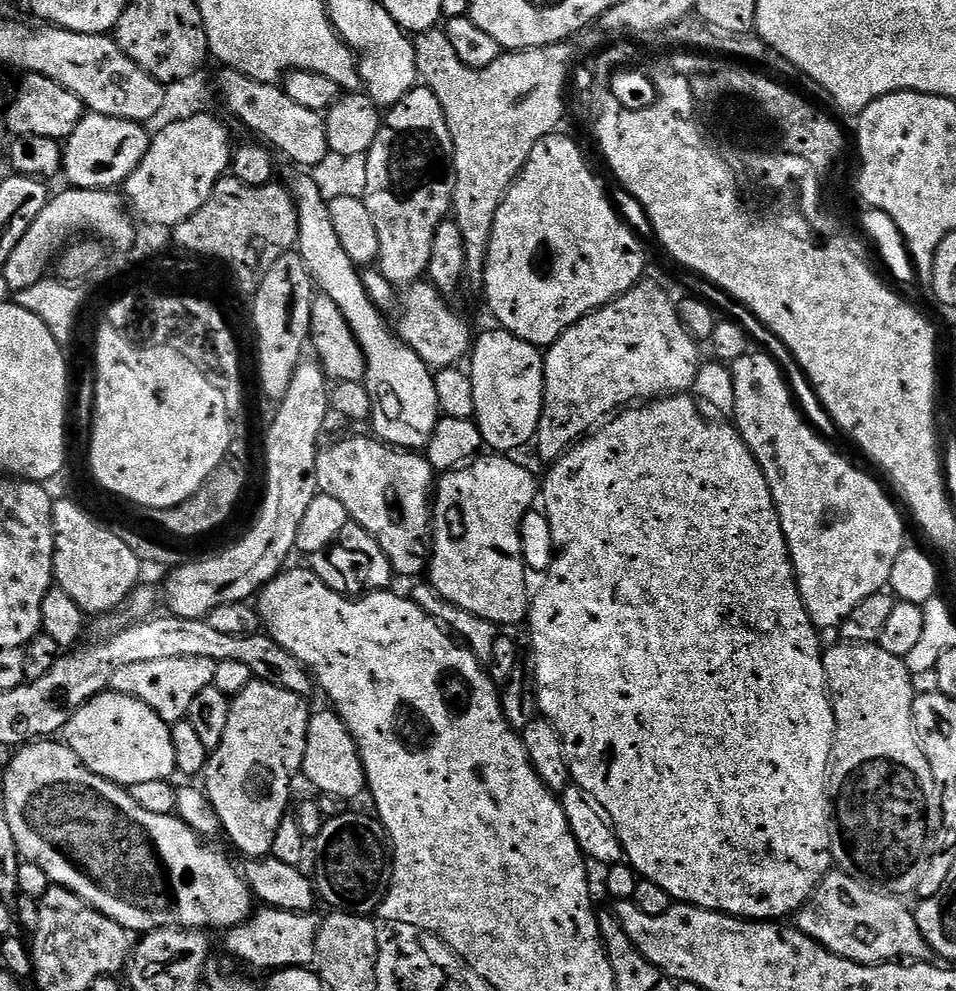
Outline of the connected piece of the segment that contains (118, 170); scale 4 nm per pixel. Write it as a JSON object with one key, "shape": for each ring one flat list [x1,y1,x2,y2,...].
{"shape":[[88,112,63,145,63,178,69,180,71,187,82,190,112,190,123,185,142,158,146,158,150,143,150,132,146,129,144,124,135,124,132,120]]}

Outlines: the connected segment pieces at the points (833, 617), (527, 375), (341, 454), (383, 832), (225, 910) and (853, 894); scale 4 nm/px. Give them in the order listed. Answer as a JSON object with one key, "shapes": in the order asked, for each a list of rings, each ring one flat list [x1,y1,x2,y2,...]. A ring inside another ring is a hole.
{"shapes":[[[756,350,749,351,747,356,738,358,732,365,732,377,734,378,734,402,736,411,734,413,734,424,738,429,740,436,746,442,746,446,754,454,758,466,762,466,762,474,766,474,766,482,770,486,770,494,776,503,776,513,780,519,780,525,784,531,784,537,788,543,788,552,792,556,792,568,796,571,796,585,800,588,800,597,810,614,813,624,817,629,824,628,835,629,843,624,844,619,853,612,858,605,866,602,875,592,885,591,889,587,888,579,890,570,894,570,894,562,898,559,898,554,906,547,904,540,904,520,900,517,901,509,892,505,893,497,880,489,880,484,876,480,871,480,860,468,855,468,844,456,839,456,822,437,816,436,816,432,800,417,798,409,792,405,792,392,788,389,788,384,784,381,784,376,780,373,780,368,768,356]],[[493,329,477,335,470,352,468,373,474,387,474,419,484,443,491,451,508,454,535,439,544,405,544,357,535,344,526,343,504,329]],[[352,436,326,448,316,457,317,489,338,498,346,506,349,521,362,526,380,543,397,577,423,577,430,559,434,503,434,470,427,459,364,436]],[[344,812,341,816,325,819,324,825,320,833,316,835,314,841,314,847,316,847,316,872,314,871,314,883,316,890,321,901,324,900,329,904,329,909,338,912,352,913,355,916,371,917,373,914,379,913,382,902,386,898,386,894,390,890,392,885,392,842,388,838,388,831,380,823,379,819,375,815,369,814,369,816,363,816,360,812]],[[45,738,23,745,15,753,17,756,9,762,8,769,4,772,2,799,6,802,6,822,10,822,10,834,14,834,14,842,20,848,20,855,27,863,42,866,42,870,46,870,49,881,55,887,65,888,78,894,86,903,94,906,102,914,106,914,106,918,118,922,132,934,153,932,156,928,199,928,201,930,221,928,221,930,227,930,234,927,235,924,241,924,252,915,254,911,252,890,244,881,241,869,232,865,232,860,226,853,211,848,208,845,211,843,206,842,205,837,198,835,179,816,150,814,146,810,142,810,142,806,138,806,138,802,134,802,131,791,127,787,112,784,106,778,94,774,81,762,78,754,70,751,67,743,55,744,56,742,55,739]],[[839,870,829,871,824,880,812,892,810,899,795,913,794,924,802,934,817,940,823,948,828,948,836,956,854,960,857,964,883,964,885,962,924,962,933,955,932,947,922,938,916,917,911,907,907,908,903,899,891,894,876,892,862,882,850,878]]]}

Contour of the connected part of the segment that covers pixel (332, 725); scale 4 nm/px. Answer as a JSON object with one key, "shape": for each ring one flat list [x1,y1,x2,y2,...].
{"shape":[[334,710,327,711,313,711,309,715,302,776,318,791,325,792,328,796,337,796,340,800,352,800,355,796,365,795,366,792,368,779,364,773,364,763,358,746,340,715]]}

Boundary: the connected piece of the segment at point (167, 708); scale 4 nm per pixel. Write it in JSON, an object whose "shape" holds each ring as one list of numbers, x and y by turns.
{"shape":[[170,658,163,662,138,662,131,666,122,666,111,673,111,691,138,698,150,706,169,726,183,721,190,710,190,702,202,694,202,690,212,687,216,661,210,658]]}

